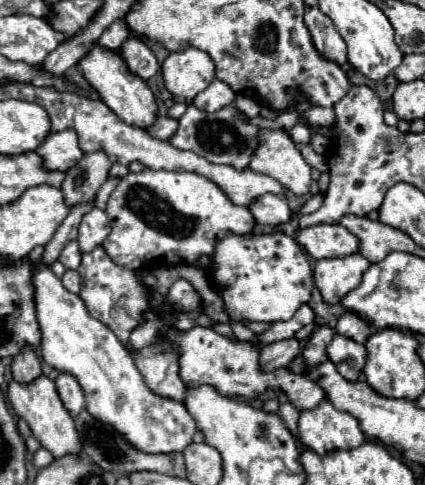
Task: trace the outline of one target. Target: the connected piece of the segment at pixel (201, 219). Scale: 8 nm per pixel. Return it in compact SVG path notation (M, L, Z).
M151 168L121 178L105 212L111 222L111 234L105 238L103 248L115 264L129 270L173 264L195 266L201 254L213 254L213 246L227 232L247 234L255 224L249 208L235 206L209 178L195 172Z

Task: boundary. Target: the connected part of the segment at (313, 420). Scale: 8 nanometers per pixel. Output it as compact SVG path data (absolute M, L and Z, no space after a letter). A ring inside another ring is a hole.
M323 400L311 410L301 410L297 438L307 450L317 452L319 456L333 450L357 448L365 440L357 418L337 410L329 400Z

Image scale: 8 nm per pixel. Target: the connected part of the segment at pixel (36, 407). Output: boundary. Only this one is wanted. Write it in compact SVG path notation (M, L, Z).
M43 374L39 378L35 378L33 382L29 382L29 384L19 384L19 382L11 380L9 390L7 390L7 398L9 398L15 414L29 424L33 436L55 458L61 458L63 454L81 454L81 444L79 444L79 434L75 430L75 420L65 410L59 394L55 390L53 380L49 380Z

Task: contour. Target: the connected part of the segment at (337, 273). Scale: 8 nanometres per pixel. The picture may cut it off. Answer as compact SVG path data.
M359 252L347 258L325 258L315 264L315 286L329 304L337 304L349 290L357 288L363 272L371 266Z

